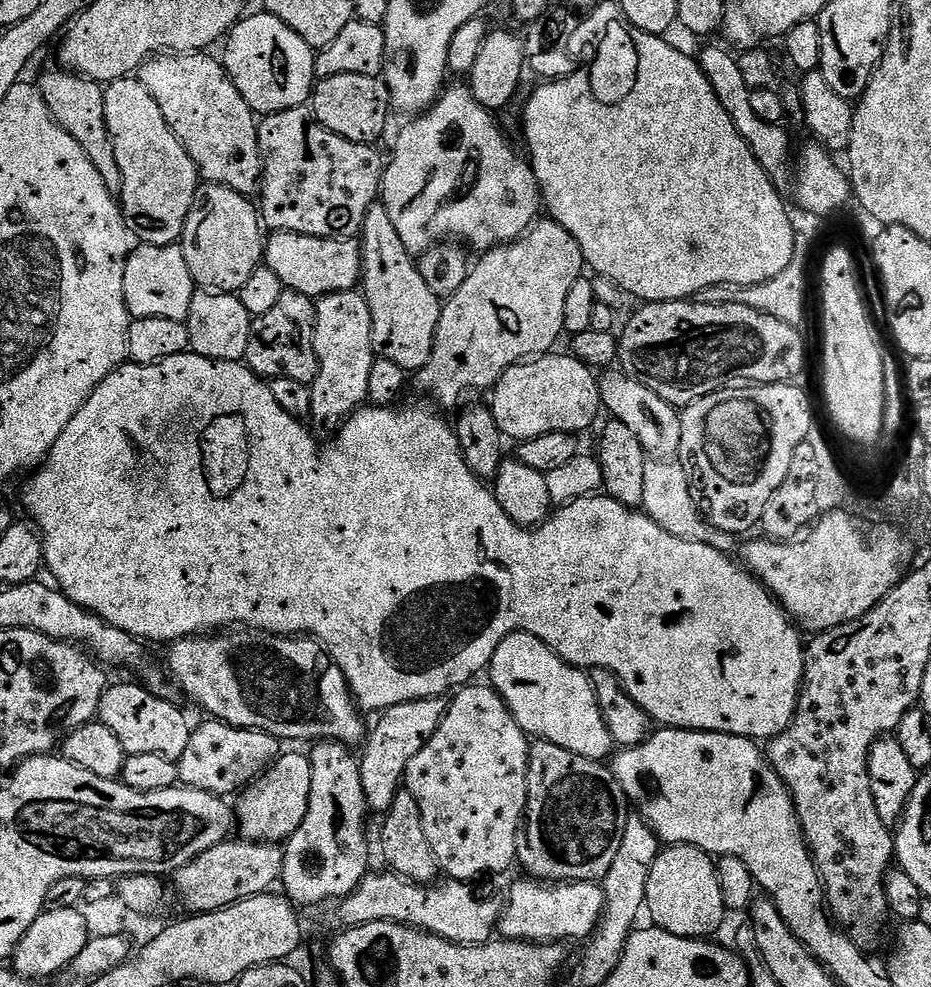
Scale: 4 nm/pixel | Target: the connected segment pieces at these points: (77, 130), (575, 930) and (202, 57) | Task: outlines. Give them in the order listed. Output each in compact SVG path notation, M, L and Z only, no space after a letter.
M59 70L48 72L38 81L38 87L53 120L62 126L86 150L86 158L94 162L94 170L102 174L102 182L112 193L119 193L122 186L122 170L118 170L118 158L114 158L114 142L106 126L106 106L104 105L104 88L94 80L78 76L74 72Z
M524 878L508 892L498 932L509 940L529 942L565 942L591 937L604 915L604 890L599 883L586 880L548 883L539 878Z
M204 50L157 54L140 67L138 79L158 102L162 118L190 154L196 171L207 183L221 184L252 198L257 195L264 163L260 157L257 113L238 94L223 63Z

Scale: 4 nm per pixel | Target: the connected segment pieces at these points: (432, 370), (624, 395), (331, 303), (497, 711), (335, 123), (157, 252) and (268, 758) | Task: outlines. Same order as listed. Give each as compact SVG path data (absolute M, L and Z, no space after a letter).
M551 218L537 219L524 235L508 244L489 248L481 256L484 257L477 264L475 261L471 265L466 282L443 301L430 362L418 373L421 390L437 396L448 408L454 407L460 396L467 392L495 388L498 378L502 378L511 364L519 364L555 349L552 347L556 339L565 335L566 294L570 294L570 286L581 279L583 272L580 271L586 268L578 242L574 242L572 235Z
M608 370L603 373L599 377L600 381L600 402L605 413L609 412L607 415L611 417L611 419L617 420L618 422L622 422L622 426L627 426L630 431L634 434L638 434L638 442L642 442L642 446L644 447L645 453L649 457L655 458L657 460L670 460L673 459L679 453L680 450L680 439L682 438L682 426L680 425L680 412L670 403L663 400L658 394L654 394L654 390L650 390L643 384L642 382L638 382L636 377L627 376L623 370Z
M356 290L321 296L315 301L315 306L314 350L318 354L320 373L310 385L310 420L320 428L336 430L366 400L366 369L370 363L372 346L372 315L363 295Z
M472 682L451 697L448 712L436 733L410 758L403 787L414 794L422 814L422 826L445 877L476 882L487 872L504 872L518 860L518 841L528 811L528 750L530 737L518 726L512 711L495 688Z
M334 74L334 78L321 80L313 87L310 111L318 123L326 126L326 130L350 142L375 145L388 124L388 88L380 76Z
M137 243L126 262L124 275L124 301L129 317L170 318L181 322L187 321L190 314L190 302L198 291L186 266L184 249L179 243L158 246L157 244Z
M215 718L205 719L205 724L192 728L190 742L178 761L179 783L186 788L197 788L203 792L213 792L225 798L239 793L264 772L277 756L281 755L282 744L269 732L259 732L257 728L235 728Z

